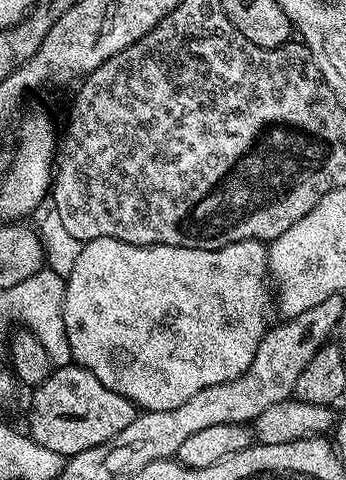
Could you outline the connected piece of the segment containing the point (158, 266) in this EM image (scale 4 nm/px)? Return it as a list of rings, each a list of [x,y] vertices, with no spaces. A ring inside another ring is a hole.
[[[97,238],[86,241],[81,254],[73,262],[72,272],[65,277],[67,285],[65,286],[63,317],[65,318],[65,334],[69,338],[71,347],[72,361],[80,368],[89,370],[93,378],[98,378],[102,384],[109,386],[113,394],[121,394],[133,401],[136,409],[143,412],[173,410],[181,406],[181,402],[187,402],[193,394],[197,394],[197,390],[205,390],[205,386],[217,386],[221,382],[229,382],[237,378],[249,368],[249,362],[253,362],[253,354],[257,354],[257,346],[261,346],[263,335],[267,333],[272,323],[273,292],[269,287],[267,249],[268,245],[262,240],[242,240],[220,248],[182,248],[168,244],[154,244],[146,248],[129,242],[121,242],[117,238]]]

